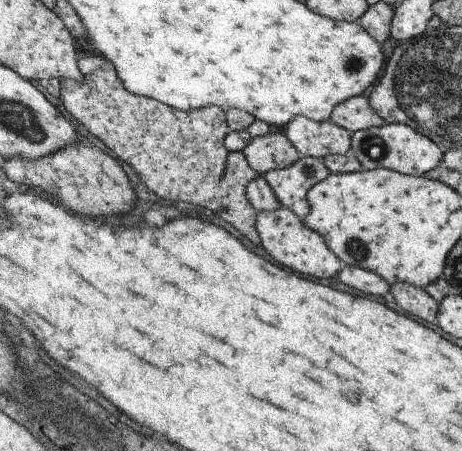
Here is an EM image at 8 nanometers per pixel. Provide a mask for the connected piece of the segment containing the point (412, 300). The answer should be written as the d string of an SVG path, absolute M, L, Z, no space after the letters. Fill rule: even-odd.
M394 283L391 285L390 292L406 314L426 320L426 322L436 320L439 302L432 298L425 288L415 287L408 283Z

